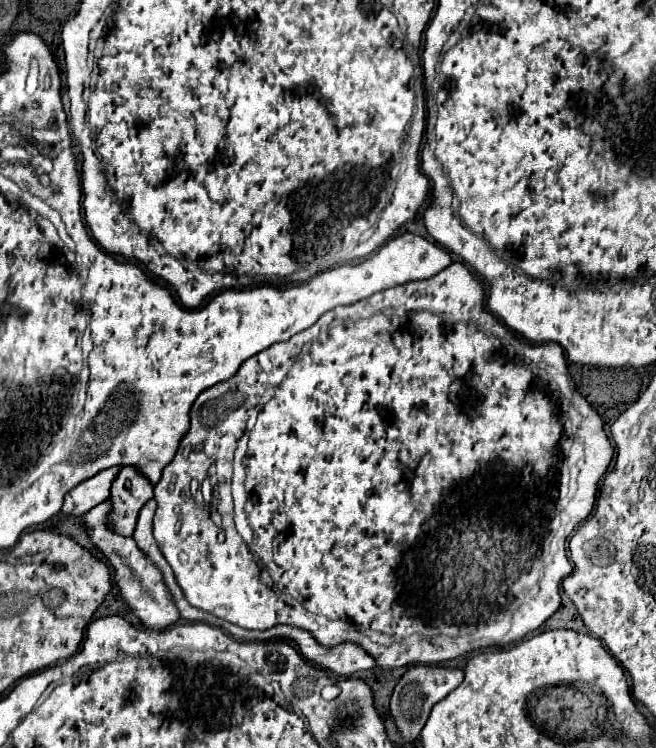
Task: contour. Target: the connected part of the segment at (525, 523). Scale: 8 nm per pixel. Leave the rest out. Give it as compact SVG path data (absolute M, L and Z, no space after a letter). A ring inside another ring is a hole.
M453 262L453 264L449 264L449 266L447 266L447 268L445 268L445 270L441 270L441 272L439 272L439 274L435 274L435 276L431 276L431 278L427 278L427 280L417 280L417 282L407 282L407 284L401 284L401 286L395 286L395 288L389 288L389 290L383 290L383 292L377 292L377 294L373 294L373 296L371 296L371 298L365 298L365 300L359 300L359 302L355 302L355 304L349 304L349 306L337 306L337 308L335 308L335 310L331 310L331 312L327 312L327 314L323 314L323 316L321 316L321 318L319 318L319 320L317 320L317 322L316 322L316 323L315 323L315 324L313 324L313 326L311 326L311 328L307 328L307 329L306 329L306 330L305 330L305 332L301 332L301 334L297 334L297 336L293 336L293 338L289 338L289 340L287 340L287 342L281 342L281 344L275 344L275 346L273 346L273 348L267 348L267 350L265 350L265 352L259 352L259 354L257 354L257 356L251 356L251 358L249 358L249 360L245 360L245 362L243 362L243 364L241 364L241 368L239 368L239 370L237 370L237 372L235 372L235 374L233 374L233 376L231 376L231 378L229 378L229 380L223 380L223 382L221 382L221 384L217 384L217 386L213 386L213 388L207 388L207 390L205 390L205 392L203 392L203 394L201 394L201 396L199 396L199 398L197 398L197 404L193 404L193 412L191 412L191 428L189 428L189 432L187 432L187 434L185 434L185 436L183 436L183 438L181 438L181 444L179 444L179 448L181 448L181 450L177 450L177 454L175 454L175 458L173 458L173 460L171 460L171 462L169 462L169 464L167 464L167 466L165 466L165 468L163 468L163 474L161 474L161 480L159 480L159 482L157 482L157 486L155 486L155 500L157 500L157 512L155 512L155 522L153 522L153 526L155 526L155 532L153 532L153 534L155 534L155 540L157 540L157 546L159 546L159 548L161 548L161 552L163 552L163 556L165 556L165 560L167 560L167 562L169 562L169 566L171 566L171 568L173 568L173 572L175 572L175 578L177 578L177 582L179 582L179 586L181 586L181 590L183 590L183 594L185 594L185 598L187 598L187 600L189 600L189 604L193 604L193 606L195 606L195 608L201 608L201 610L205 610L205 612L209 612L209 614L215 614L215 616L219 616L219 618L223 618L223 620L229 620L229 622L233 622L233 624L237 624L237 626L243 626L243 628L255 628L255 630L267 630L267 628L271 628L271 626L275 626L275 624L291 624L291 626L299 626L299 628L305 628L305 630L309 630L309 632L311 632L311 634L313 634L313 638L317 638L317 640L319 640L319 644L325 644L325 646L333 646L333 644L339 644L339 642L355 642L355 644L359 644L359 646L361 646L361 648L363 648L363 650L367 650L367 652L369 652L369 654L371 654L371 656L373 656L373 658L375 658L375 660L377 660L377 666L381 666L381 668L401 668L401 666L409 666L409 664L415 664L415 662L419 662L419 664L431 664L431 665L435 665L435 664L441 664L441 663L444 663L444 662L446 662L446 661L449 661L449 660L451 660L451 658L457 658L457 656L462 656L462 655L467 655L467 654L469 654L469 653L470 653L470 652L472 652L472 651L475 651L475 650L481 650L481 649L484 649L484 648L487 648L487 647L491 647L491 646L509 646L509 644L513 644L513 642L519 642L519 640L523 640L523 638L525 638L525 636L527 636L527 634L529 634L529 632L533 632L533 630L537 630L537 628L539 628L539 626L541 626L541 624L543 624L543 622L545 622L545 620L547 620L547 618L551 618L551 616L553 616L553 614L555 614L555 612L557 612L557 608L559 608L559 604L561 604L561 596L559 596L559 586L561 586L561 582L563 582L563 578L567 578L567 576L569 576L569 574L571 574L571 572L573 572L573 562L571 562L571 560L569 560L569 558L567 558L567 550L566 550L566 540L567 540L567 538L568 538L568 536L569 536L569 535L570 535L570 534L571 534L571 533L572 533L572 531L573 531L573 530L574 530L574 529L575 529L575 528L576 528L576 527L577 527L577 526L578 526L578 525L579 525L579 522L581 522L581 520L585 520L585 518L587 518L587 516L589 516L589 514L591 514L591 510L593 510L593 504L595 504L595 492L597 492L597 484L599 484L599 480L601 480L601 476L603 476L603 474L605 474L605 472L607 472L607 468L609 468L609 462L611 462L611 458L613 458L613 455L614 455L614 448L611 448L611 444L609 444L609 438L607 438L607 434L605 434L605 430L603 430L603 422L601 422L601 420L599 420L599 418L597 418L597 414L595 414L595 412L593 412L593 410L591 410L591 405L590 405L590 404L589 404L589 403L588 403L588 402L587 402L587 400L585 400L585 398L583 398L583 396L581 396L581 394L579 394L579 392L577 392L577 389L576 389L576 386L575 386L575 383L574 383L574 381L573 381L573 379L572 379L572 378L571 378L571 376L569 376L569 372L568 372L568 363L567 363L567 360L566 360L566 357L565 357L565 354L563 354L563 350L561 350L561 347L560 347L560 346L559 346L559 345L558 345L558 344L527 344L527 342L521 342L521 340L519 340L519 338L517 338L517 336L515 336L515 334L513 334L513 332L511 332L511 330L509 330L509 328L505 328L505 326L503 326L503 324L499 324L499 322L497 322L497 318L495 318L495 316L493 316L493 318L491 318L491 320L475 320L475 318L479 318L479 316L477 316L477 314L479 314L479 308L483 308L483 298L485 298L485 292L483 292L483 288L481 288L481 282L479 282L479 280L477 280L477 278L475 278L475 276L473 276L473 274L471 274L471 272L469 272L469 270L467 270L467 266L465 266L465 264L461 264L461 262ZM429 312L433 312L433 314L439 314L439 316L449 316L449 318L453 318L453 320L441 320L441 318L439 318L439 316L433 316L433 314L429 314ZM279 378L283 378L283 382L281 382L281 384L279 384L279 386L277 386L277 388L275 388L275 392L273 392L273 396L271 396L271 400L267 400L267 402L265 402L265 406L263 406L263 410L261 410L261 414L259 414L259 418L257 418L257 424L255 424L255 428L253 428L253 430L251 430L251 442L249 442L249 452L247 452L247 440L249 440L249 434L247 434L247 432L245 432L245 424L247 424L247 420L249 420L249 412L251 412L251 410L253 410L253 408L255 408L255 406L257 406L257 404L259 404L259 400L261 400L261 396L263 396L263 394L265 394L265 392L267 392L267 390L269 390L269 388L273 388L273 384L275 384L275 382L277 382L277 380L279 380ZM209 466L214 466L214 468L213 468L213 470L215 470L215 484L213 484L213 485L212 485L212 483L211 483L211 481L210 481L210 477L209 477L209 476L206 476L206 478L205 478L205 474L207 474L207 472L209 472ZM209 490L211 490L211 494L215 494L215 500L217 500L217 510L219 510L219 511L218 511L218 513L219 513L219 522L220 522L220 521L222 521L222 525L223 525L223 532L225 532L225 534L223 534L223 540L219 540L219 534L217 534L217 530L219 530L219 528L217 528L217 526L218 526L218 525L217 525L217 524L215 524L215 523L214 523L214 519L211 519L211 520L212 520L212 521L213 521L213 522L211 522L211 520L207 520L207 513L209 513L209 514L210 514L210 513L211 513L211 511L210 511L210 510L211 510L211 508L207 508L207 506L205 506L205 502L203 502L203 498L204 498L204 501L205 501L205 496L207 496L207 494L209 494ZM254 548L257 548L257 552L259 552L259 556L261 556L261 561L260 561L260 562L263 562L263 564L265 564L265 566L267 566L267 569L266 569L266 568L265 568L265 567L264 567L264 566L263 566L263 564L262 564L262 563L261 563L261 565L259 565L259 564L257 564L257 562L255 562L255 558L254 558L254 556L255 556L255 557L257 557L257 558L258 558L258 559L259 559L259 560L260 560L260 558L259 558L259 556L258 556L258 554L257 554L257 553L256 553L256 551L255 551L255 550L254 550ZM262 568L264 568L264 569L266 569L266 570L267 570L267 572L269 572L269 574L271 574L271 578L273 578L273 583L272 583L272 588L269 588L269 586L267 586L267 584L263 584L263 582L261 582L261 578L259 578L259 576L261 576L261 570L262 570Z

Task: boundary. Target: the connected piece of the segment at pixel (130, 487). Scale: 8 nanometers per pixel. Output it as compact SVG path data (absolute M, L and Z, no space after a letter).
M123 466L111 488L113 516L111 528L131 536L141 506L153 498L153 484L135 466Z

